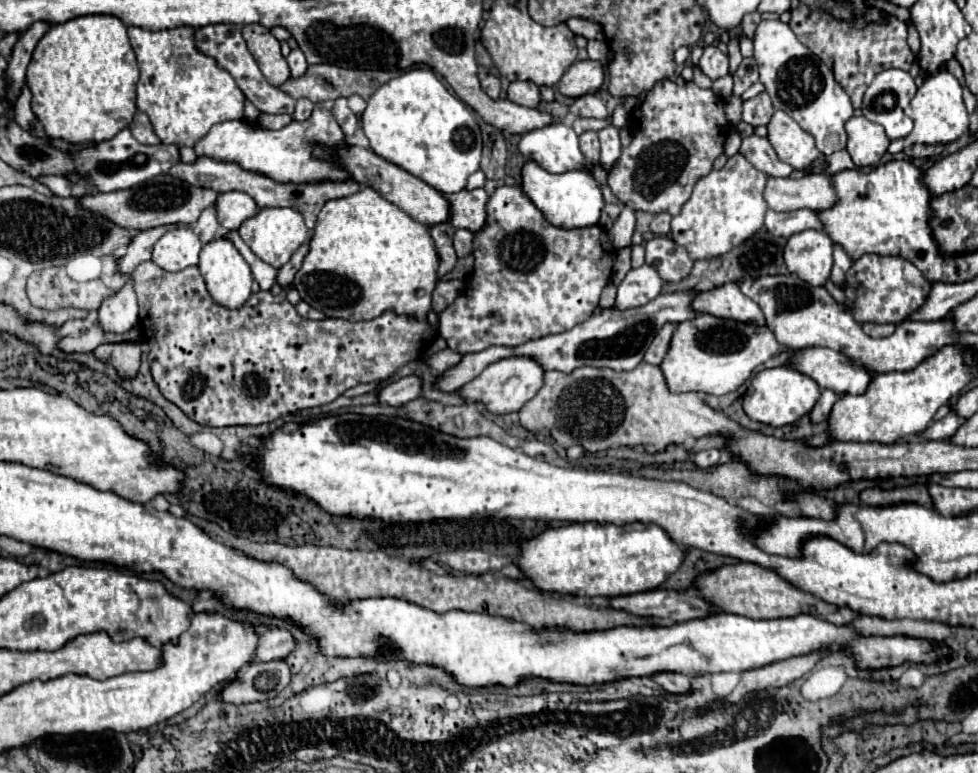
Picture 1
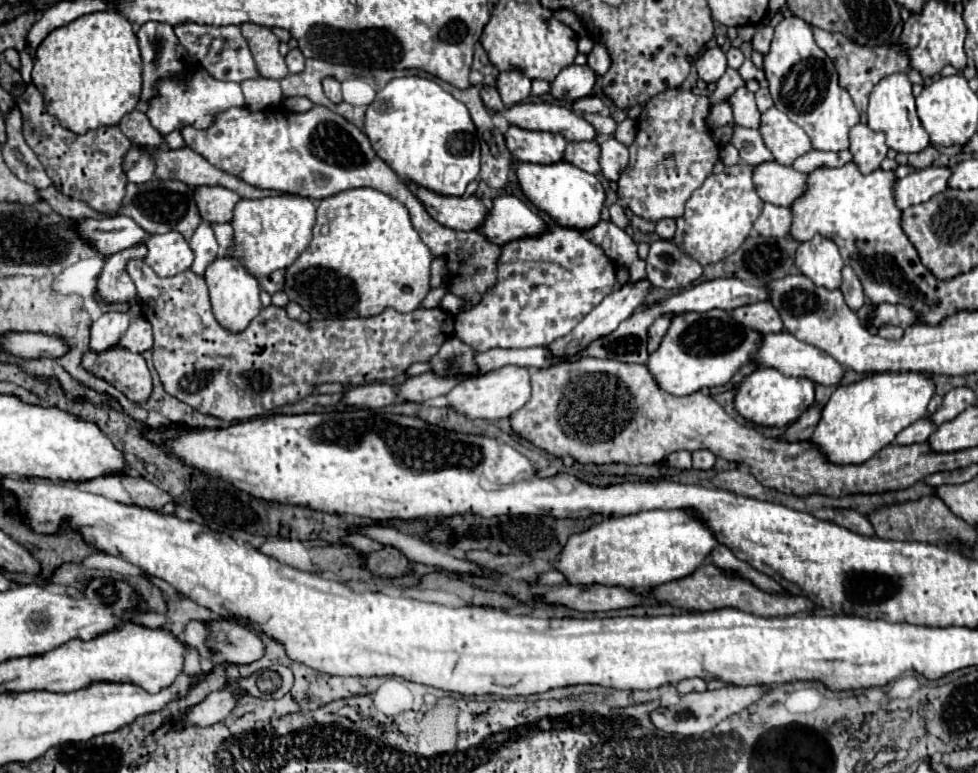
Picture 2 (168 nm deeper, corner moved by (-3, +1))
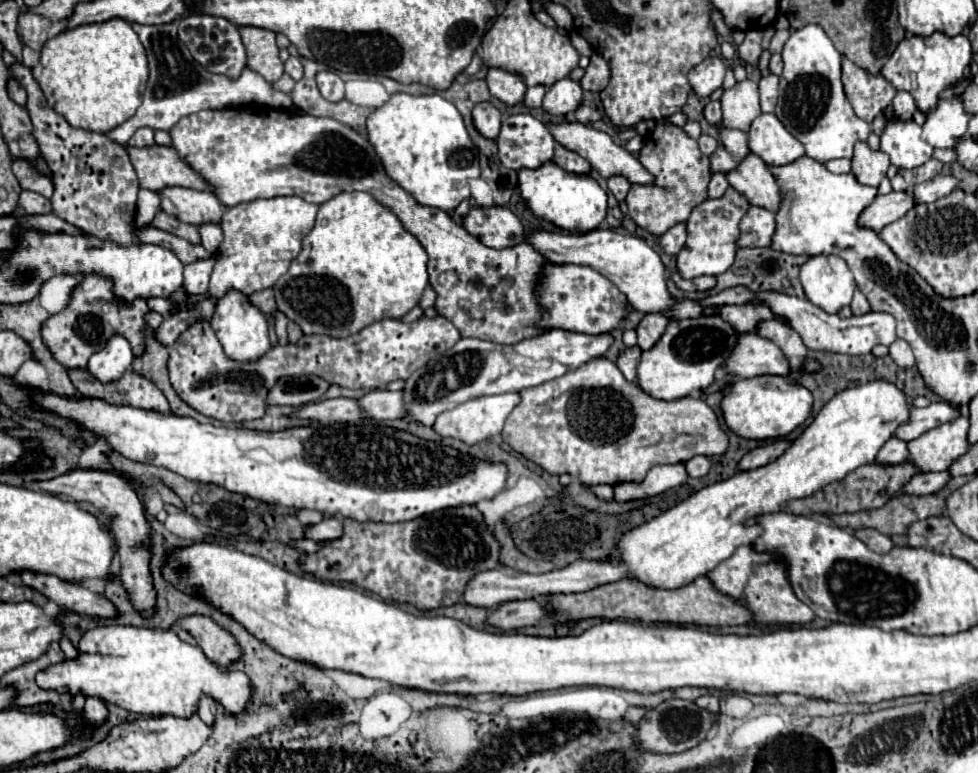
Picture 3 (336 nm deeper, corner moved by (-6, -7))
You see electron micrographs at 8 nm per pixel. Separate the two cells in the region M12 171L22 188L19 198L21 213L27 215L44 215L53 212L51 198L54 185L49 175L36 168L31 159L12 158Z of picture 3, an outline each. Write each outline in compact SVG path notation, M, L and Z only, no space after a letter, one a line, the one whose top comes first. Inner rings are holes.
M12 158L12 171L22 190L28 190L52 198L54 185L49 175L45 175L36 168L36 163L31 159Z
M28 190L20 192L19 208L27 215L44 215L53 212L51 199Z

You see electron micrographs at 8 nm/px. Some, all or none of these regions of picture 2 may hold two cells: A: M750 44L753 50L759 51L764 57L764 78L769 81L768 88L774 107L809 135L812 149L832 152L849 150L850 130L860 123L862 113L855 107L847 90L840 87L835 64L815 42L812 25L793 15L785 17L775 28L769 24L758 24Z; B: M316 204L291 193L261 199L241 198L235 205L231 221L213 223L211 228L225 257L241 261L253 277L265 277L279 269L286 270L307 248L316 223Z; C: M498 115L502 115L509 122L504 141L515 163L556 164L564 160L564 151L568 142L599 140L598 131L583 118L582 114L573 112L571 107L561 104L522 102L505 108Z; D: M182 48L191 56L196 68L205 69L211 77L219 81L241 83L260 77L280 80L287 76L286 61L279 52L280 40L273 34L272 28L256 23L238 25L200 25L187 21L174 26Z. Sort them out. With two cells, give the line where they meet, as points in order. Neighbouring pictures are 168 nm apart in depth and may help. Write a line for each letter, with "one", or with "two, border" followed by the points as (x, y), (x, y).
A: two, border (774, 28), (769, 50), (764, 57)
B: two, border (230, 222), (232, 245), (223, 253)
C: two, border (509, 124), (516, 124), (531, 130), (558, 132), (568, 141)
D: two, border (240, 26), (241, 34), (247, 43), (258, 75)

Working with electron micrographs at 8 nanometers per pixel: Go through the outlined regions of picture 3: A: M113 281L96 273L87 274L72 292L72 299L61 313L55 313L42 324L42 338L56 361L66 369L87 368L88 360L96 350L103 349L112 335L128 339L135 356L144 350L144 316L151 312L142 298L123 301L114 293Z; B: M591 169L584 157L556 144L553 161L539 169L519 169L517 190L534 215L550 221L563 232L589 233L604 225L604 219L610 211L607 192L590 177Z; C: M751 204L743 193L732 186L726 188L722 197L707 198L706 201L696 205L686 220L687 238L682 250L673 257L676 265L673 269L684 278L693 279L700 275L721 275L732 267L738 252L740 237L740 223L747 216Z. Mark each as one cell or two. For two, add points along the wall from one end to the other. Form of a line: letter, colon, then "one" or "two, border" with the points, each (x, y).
A: one
B: two, border (552, 162), (570, 172), (588, 174)
C: one

